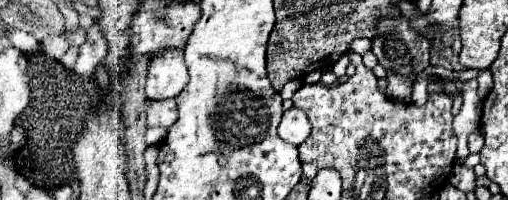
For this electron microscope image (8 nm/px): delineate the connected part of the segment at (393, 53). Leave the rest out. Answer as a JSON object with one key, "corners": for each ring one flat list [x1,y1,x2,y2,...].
{"corners":[[404,18,380,20,378,32,372,38,372,52,376,54,378,62,388,72,388,96,392,96,392,100,402,100,402,102,410,100,416,74,430,64,430,42,420,34,412,34,412,30,408,30,408,22,404,22]]}

